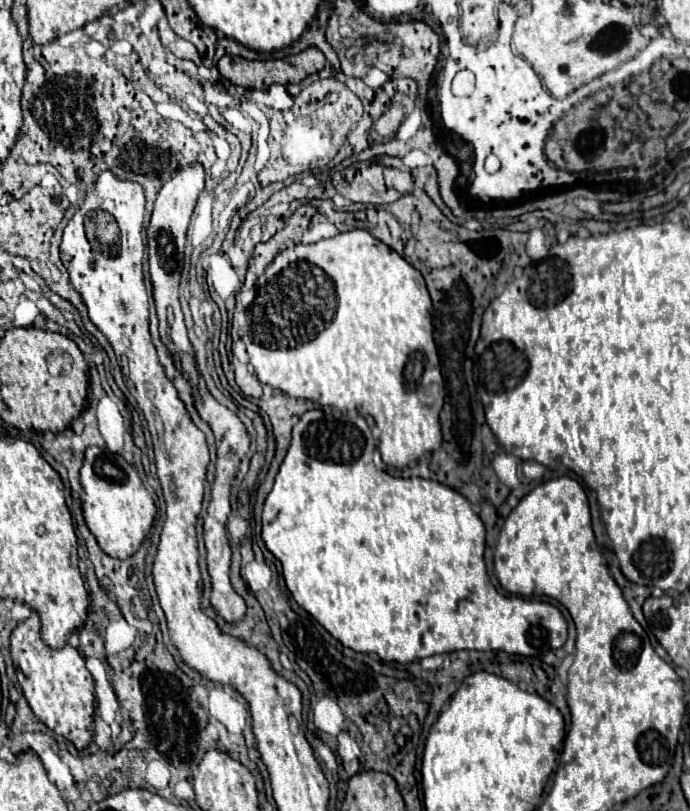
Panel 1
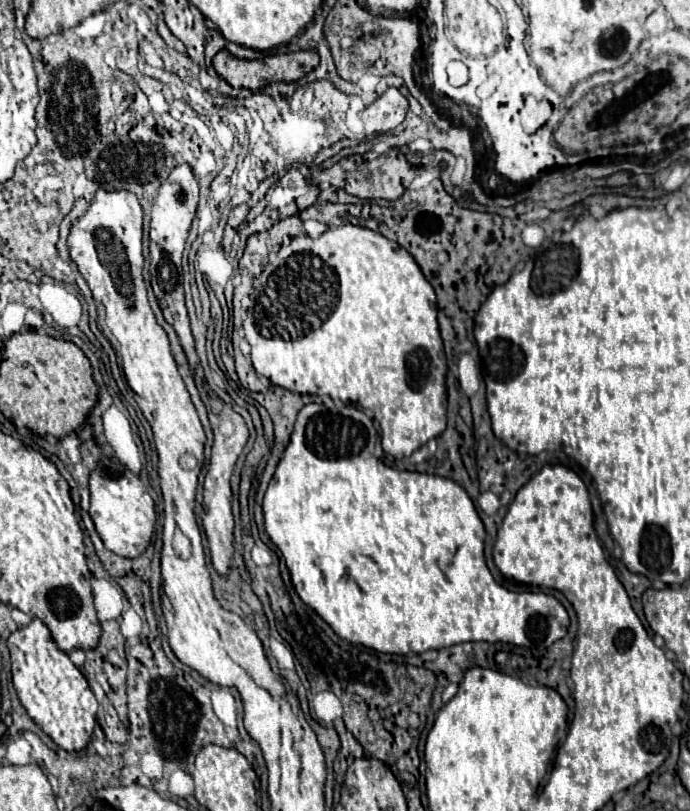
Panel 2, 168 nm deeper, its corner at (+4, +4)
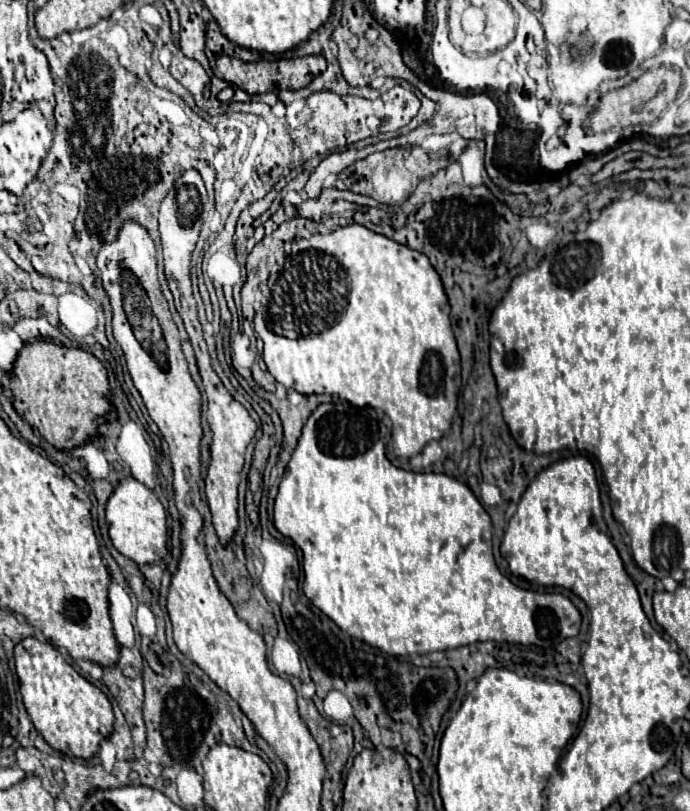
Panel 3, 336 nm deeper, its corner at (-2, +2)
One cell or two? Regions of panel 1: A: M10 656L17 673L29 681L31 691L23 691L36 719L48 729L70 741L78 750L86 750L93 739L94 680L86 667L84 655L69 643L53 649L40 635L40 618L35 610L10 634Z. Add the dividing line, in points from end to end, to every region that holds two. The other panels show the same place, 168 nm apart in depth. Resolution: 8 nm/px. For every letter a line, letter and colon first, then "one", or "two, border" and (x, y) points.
A: one

